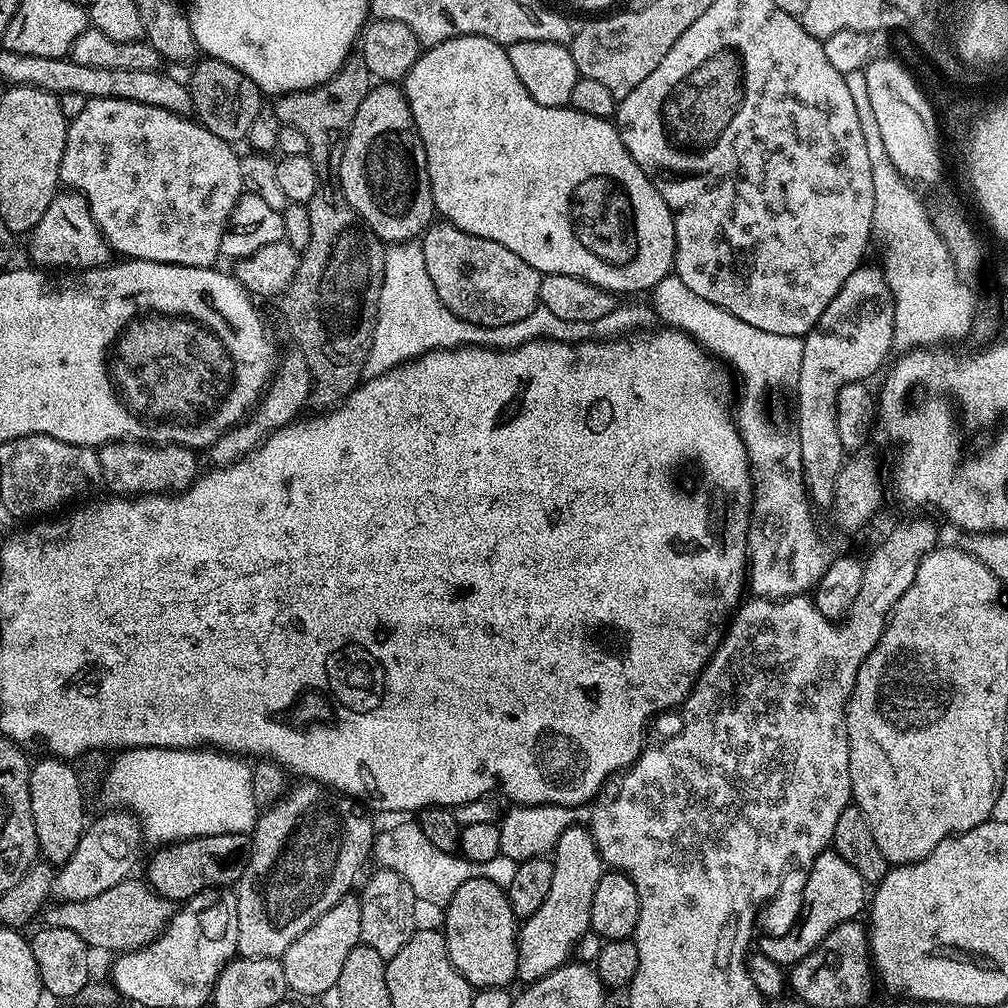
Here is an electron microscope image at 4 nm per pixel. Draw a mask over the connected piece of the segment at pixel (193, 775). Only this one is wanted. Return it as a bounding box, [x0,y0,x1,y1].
[104,748,258,846]

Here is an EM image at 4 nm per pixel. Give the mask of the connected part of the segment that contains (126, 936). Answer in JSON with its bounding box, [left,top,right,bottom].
[43,879,174,954]

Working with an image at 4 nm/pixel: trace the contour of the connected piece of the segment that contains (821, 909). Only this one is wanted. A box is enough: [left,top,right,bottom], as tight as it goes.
[762,852,866,966]

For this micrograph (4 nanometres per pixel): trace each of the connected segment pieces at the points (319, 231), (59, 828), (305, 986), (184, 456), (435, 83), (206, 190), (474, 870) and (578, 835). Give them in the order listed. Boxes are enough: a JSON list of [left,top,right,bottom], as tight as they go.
[[274,54,386,410],[28,758,84,866],[282,894,362,996],[99,442,197,496],[402,36,676,294],[60,98,246,268],[374,823,517,906],[516,826,606,986]]

